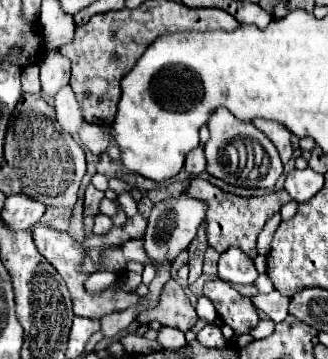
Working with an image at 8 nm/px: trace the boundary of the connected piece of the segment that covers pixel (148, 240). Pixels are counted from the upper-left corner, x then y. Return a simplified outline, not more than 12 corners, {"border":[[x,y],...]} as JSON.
{"border":[[187,195],[157,203],[143,245],[155,263],[149,293],[101,319],[105,337],[153,309],[175,257],[189,247],[205,205]]}

